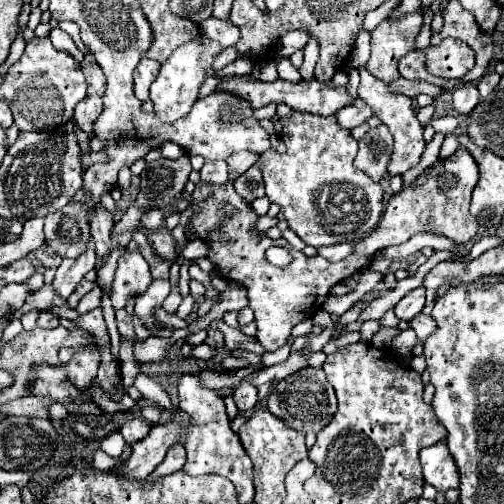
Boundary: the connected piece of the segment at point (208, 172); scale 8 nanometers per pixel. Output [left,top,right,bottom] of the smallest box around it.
[200,161,228,183]

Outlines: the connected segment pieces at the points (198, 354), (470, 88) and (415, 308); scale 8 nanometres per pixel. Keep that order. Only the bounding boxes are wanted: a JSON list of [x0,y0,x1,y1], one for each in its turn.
[[190,343,216,361],[452,83,480,115],[394,285,426,321]]

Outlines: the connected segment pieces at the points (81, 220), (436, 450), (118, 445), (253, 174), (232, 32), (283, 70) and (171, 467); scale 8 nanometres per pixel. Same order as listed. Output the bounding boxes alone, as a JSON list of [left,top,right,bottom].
[[44,201,90,259],[420,441,458,491],[100,431,126,457],[234,163,264,201],[198,17,240,47],[278,57,302,83],[148,443,186,481]]

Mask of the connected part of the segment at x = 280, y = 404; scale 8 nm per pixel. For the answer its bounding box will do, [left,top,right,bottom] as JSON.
[268,369,336,433]

